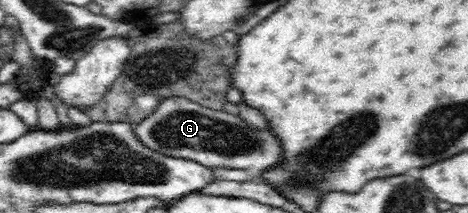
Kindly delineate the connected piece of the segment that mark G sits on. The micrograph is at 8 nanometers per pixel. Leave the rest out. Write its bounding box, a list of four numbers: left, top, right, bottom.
[134,97,282,173]

